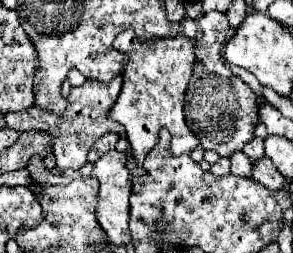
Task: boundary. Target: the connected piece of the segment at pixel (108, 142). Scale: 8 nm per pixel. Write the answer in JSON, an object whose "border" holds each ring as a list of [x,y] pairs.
{"border":[[[106,134],[106,136],[102,136],[102,138],[96,142],[96,146],[94,146],[96,156],[94,156],[94,158],[88,158],[88,160],[90,160],[90,162],[96,162],[104,152],[108,152],[110,148],[114,148],[116,142],[118,142],[118,136],[116,136],[116,134]]]}

